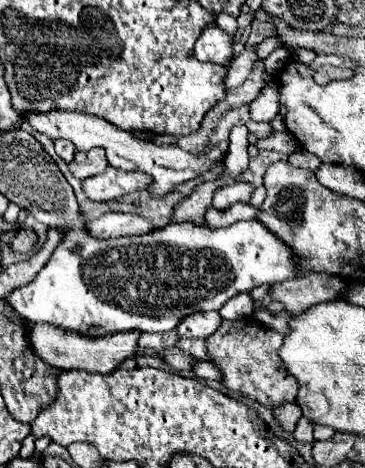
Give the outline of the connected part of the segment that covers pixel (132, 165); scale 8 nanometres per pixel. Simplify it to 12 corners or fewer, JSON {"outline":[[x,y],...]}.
{"outline":[[22,111],[50,139],[76,151],[104,147],[110,165],[144,171],[163,197],[210,169],[178,145],[142,141],[112,123],[68,111]]}

